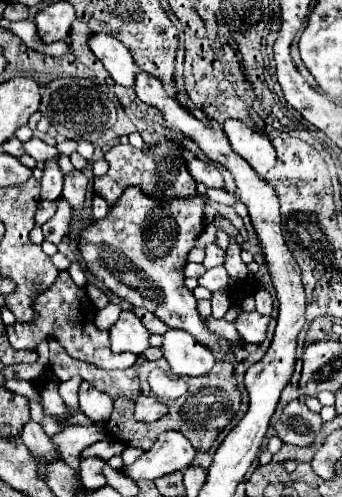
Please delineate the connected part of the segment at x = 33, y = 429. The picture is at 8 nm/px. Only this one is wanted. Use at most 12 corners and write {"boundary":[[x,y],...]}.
{"boundary":[[34,420],[22,430],[22,442],[42,460],[60,458],[50,436]]}

